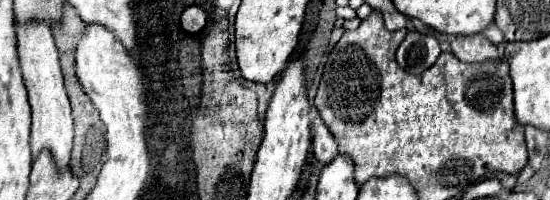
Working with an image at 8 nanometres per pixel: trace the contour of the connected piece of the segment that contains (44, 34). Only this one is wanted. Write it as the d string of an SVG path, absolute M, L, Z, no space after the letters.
M16 23L16 35L18 35L18 49L20 49L20 67L24 75L24 83L28 87L28 101L32 107L32 157L36 159L36 153L42 149L50 149L54 155L56 165L62 169L70 161L72 151L72 115L70 115L70 101L64 89L60 65L58 65L58 49L54 45L52 31L46 23L30 23L30 25L18 25Z

